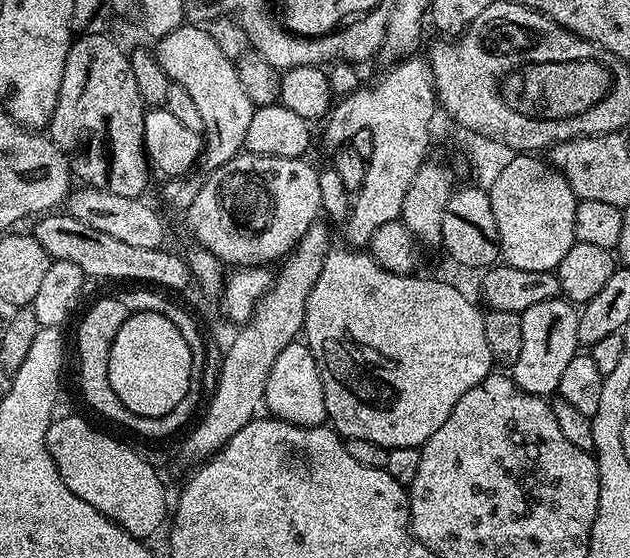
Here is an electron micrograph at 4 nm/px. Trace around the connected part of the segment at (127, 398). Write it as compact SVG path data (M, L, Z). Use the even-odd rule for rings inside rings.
M160 311L130 312L110 349L110 381L123 406L135 415L155 417L174 411L187 395L191 378L191 347Z

